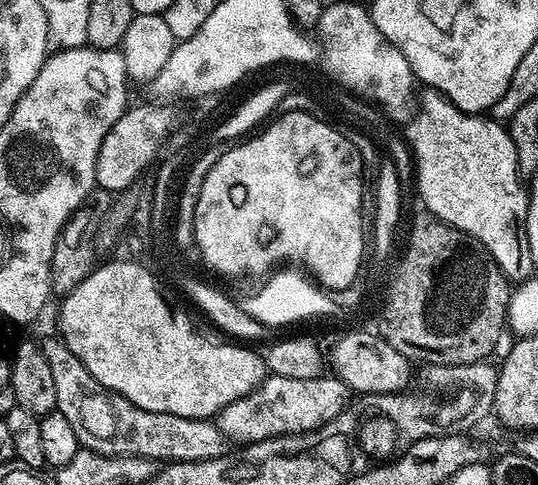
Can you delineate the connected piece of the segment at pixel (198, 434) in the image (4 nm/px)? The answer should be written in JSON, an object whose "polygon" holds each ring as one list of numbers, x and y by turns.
{"polygon":[[59,339,45,340,42,348,54,375,57,403,55,412,66,415,81,446,107,457,145,457,156,463,173,461,215,461,223,458,226,435,211,420,186,419,146,411,130,399,105,389,86,371,84,363]]}

